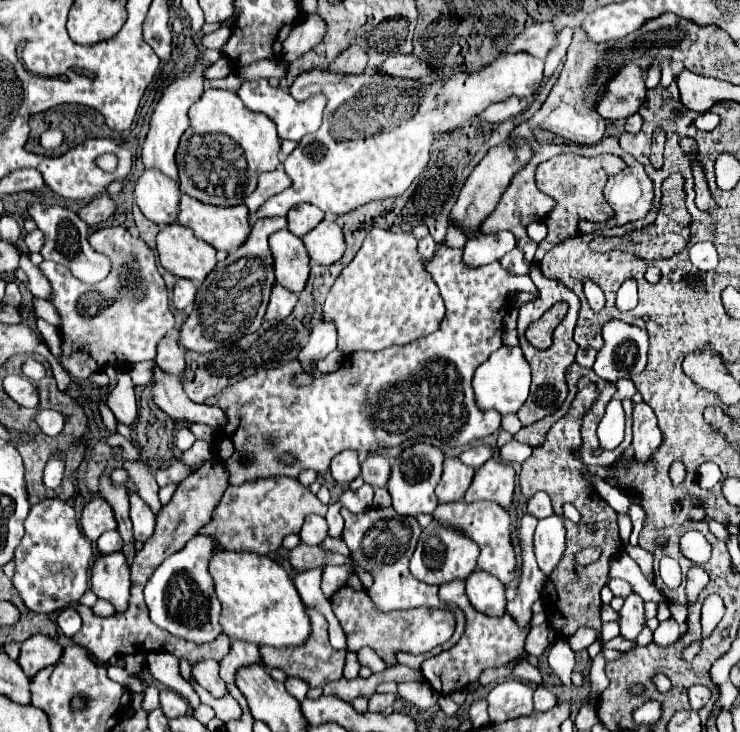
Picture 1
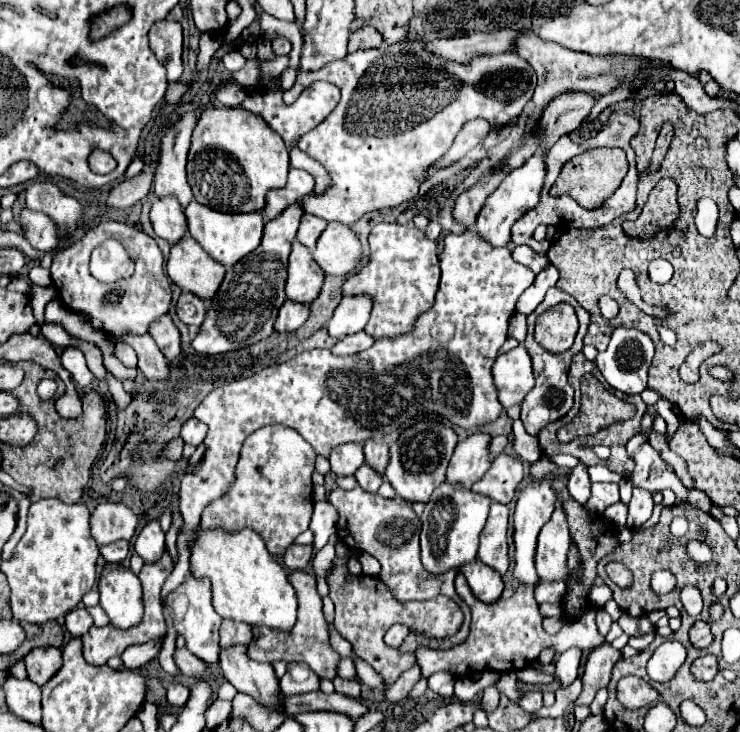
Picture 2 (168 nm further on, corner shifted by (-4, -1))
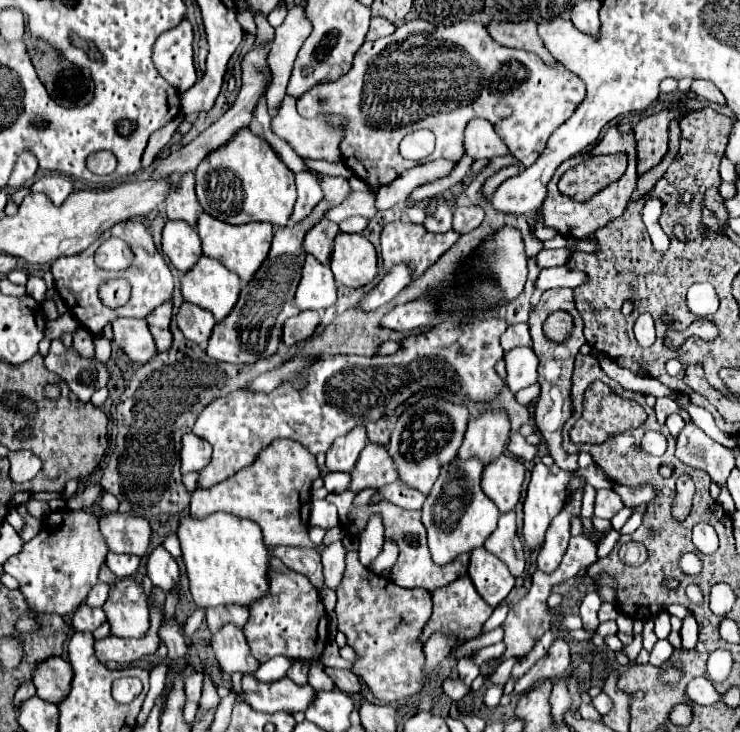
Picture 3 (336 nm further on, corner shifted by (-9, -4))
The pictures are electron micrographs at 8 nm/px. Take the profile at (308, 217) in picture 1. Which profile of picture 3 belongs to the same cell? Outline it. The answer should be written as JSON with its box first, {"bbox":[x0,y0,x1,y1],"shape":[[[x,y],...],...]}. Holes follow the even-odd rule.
{"bbox":[305,219,339,265],"shape":[[[323,219],[305,235],[305,251],[311,253],[323,265],[329,265],[329,255],[333,251],[333,239],[337,233],[339,233],[339,225]]]}

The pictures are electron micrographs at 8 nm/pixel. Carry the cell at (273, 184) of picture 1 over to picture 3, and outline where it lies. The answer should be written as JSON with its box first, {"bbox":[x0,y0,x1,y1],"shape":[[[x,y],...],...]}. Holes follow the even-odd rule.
{"bbox":[289,173,323,225],"shape":[[[297,173],[297,195],[299,197],[289,219],[289,225],[301,223],[305,217],[309,217],[313,207],[323,199],[323,191],[311,173]]]}

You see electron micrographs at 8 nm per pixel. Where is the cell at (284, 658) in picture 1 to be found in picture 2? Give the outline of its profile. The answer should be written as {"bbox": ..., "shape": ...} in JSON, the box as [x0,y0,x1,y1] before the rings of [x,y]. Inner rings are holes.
{"bbox":[248,570,340,680],"shape":[[[296,570],[290,572],[288,576],[290,584],[296,590],[298,596],[298,622],[290,632],[280,632],[280,630],[270,630],[270,628],[252,628],[254,638],[248,646],[248,656],[256,662],[306,662],[322,680],[334,680],[338,674],[338,662],[340,656],[332,650],[330,640],[328,640],[328,630],[324,622],[324,612],[322,612],[322,598],[316,592],[316,580],[312,574]]]}

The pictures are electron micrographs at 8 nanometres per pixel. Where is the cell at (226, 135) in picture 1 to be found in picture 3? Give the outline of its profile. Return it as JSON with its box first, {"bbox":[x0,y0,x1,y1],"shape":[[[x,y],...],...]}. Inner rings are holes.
{"bbox":[195,129,297,227],"shape":[[[241,129],[227,145],[209,153],[209,157],[199,163],[195,179],[195,191],[203,211],[231,225],[265,221],[275,227],[285,227],[297,199],[295,173],[285,167],[267,141],[251,129]]]}

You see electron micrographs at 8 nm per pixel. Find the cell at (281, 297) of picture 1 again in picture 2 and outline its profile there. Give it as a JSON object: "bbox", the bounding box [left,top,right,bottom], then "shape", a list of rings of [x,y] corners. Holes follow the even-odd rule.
{"bbox":[274,300,308,332],"shape":[[[286,300],[286,304],[278,312],[274,328],[278,332],[292,332],[292,330],[298,330],[306,322],[306,318],[308,318],[306,304],[296,304],[292,300]]]}

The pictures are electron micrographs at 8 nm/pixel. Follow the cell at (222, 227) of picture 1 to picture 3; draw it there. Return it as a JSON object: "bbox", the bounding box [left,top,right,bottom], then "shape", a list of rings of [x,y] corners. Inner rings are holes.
{"bbox":[197,213,273,283],"shape":[[[205,213],[199,217],[197,231],[203,243],[203,253],[221,261],[229,271],[237,273],[243,283],[249,283],[249,279],[253,279],[253,275],[257,273],[257,267],[261,267],[261,263],[265,261],[273,239],[271,223],[247,223],[241,227],[233,227],[229,223],[211,219],[211,215],[205,215]]]}

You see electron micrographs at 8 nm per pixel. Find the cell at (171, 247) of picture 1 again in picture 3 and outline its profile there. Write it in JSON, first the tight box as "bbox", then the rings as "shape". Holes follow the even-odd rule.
{"bbox":[181,255,243,323],"shape":[[[205,255],[191,271],[185,273],[185,277],[181,277],[183,299],[211,311],[215,323],[221,323],[221,319],[233,311],[233,303],[237,303],[241,287],[243,283],[239,275],[233,275],[217,259]]]}

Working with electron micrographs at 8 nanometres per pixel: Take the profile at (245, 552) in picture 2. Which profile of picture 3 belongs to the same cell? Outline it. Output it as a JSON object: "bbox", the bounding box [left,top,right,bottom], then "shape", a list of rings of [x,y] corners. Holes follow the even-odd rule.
{"bbox":[177,513,269,609],"shape":[[[213,513],[205,519],[187,515],[177,523],[177,539],[181,543],[191,593],[199,607],[209,609],[231,603],[249,607],[259,597],[267,595],[269,551],[257,523],[229,513]]]}

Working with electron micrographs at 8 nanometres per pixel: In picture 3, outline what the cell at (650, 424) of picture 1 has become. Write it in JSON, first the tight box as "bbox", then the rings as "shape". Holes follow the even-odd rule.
{"bbox":[613,483,655,509],"shape":[[[615,483],[613,489],[619,497],[621,497],[623,505],[625,505],[625,507],[631,507],[631,509],[637,509],[637,507],[641,507],[641,505],[647,505],[647,503],[655,497],[653,487],[649,487],[649,485],[628,487]]]}

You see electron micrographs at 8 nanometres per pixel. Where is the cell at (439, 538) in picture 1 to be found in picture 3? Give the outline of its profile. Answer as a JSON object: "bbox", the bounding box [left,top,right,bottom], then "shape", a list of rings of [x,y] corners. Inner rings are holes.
{"bbox":[423,457,499,565],"shape":[[[455,457],[453,463],[441,465],[441,473],[423,505],[423,525],[429,537],[429,551],[437,565],[445,565],[457,555],[481,547],[497,527],[499,511],[495,503],[481,491],[481,471],[485,465],[487,463],[477,457]]]}

